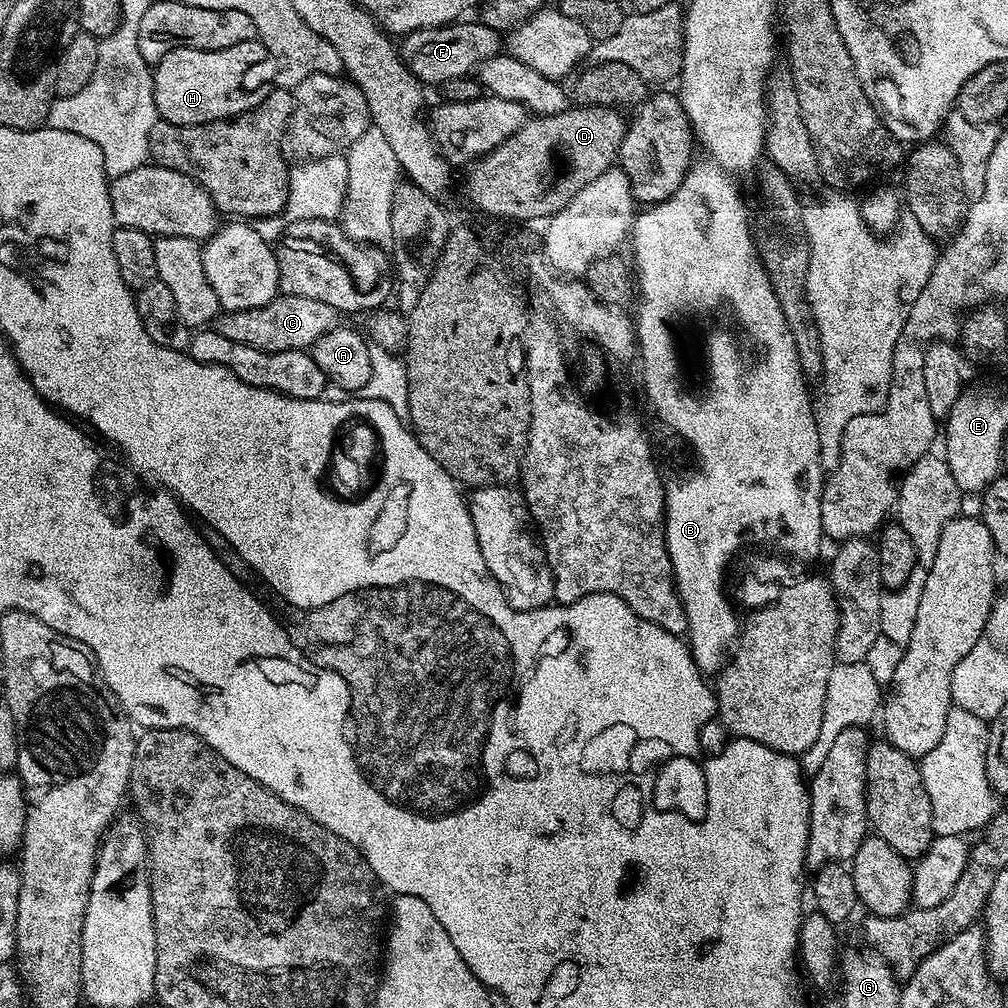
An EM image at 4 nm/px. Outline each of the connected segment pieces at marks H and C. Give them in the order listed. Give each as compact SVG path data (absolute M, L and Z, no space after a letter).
M259 39L222 50L175 48L158 61L152 73L156 115L171 124L231 120L261 104L273 80L273 61Z
M278 294L273 300L266 302L266 306L254 310L221 311L214 321L218 334L223 334L233 342L242 342L242 346L254 346L254 350L263 352L311 349L337 324L338 313L334 306L326 306L326 302L318 302L318 298L298 298L283 294Z

